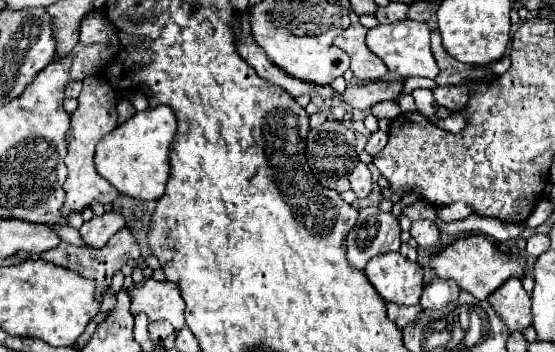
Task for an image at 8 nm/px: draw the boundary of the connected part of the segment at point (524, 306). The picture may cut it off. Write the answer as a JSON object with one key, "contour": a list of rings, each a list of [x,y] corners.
{"contour":[[[512,276],[502,284],[502,288],[494,290],[488,296],[490,306],[494,312],[500,316],[500,320],[508,326],[510,332],[522,332],[532,324],[532,314],[530,314],[530,296],[522,288],[520,278]]]}

